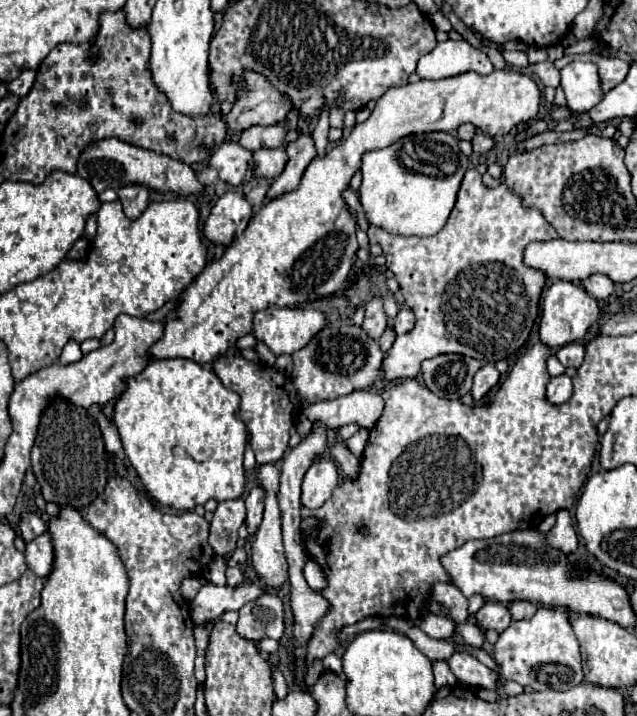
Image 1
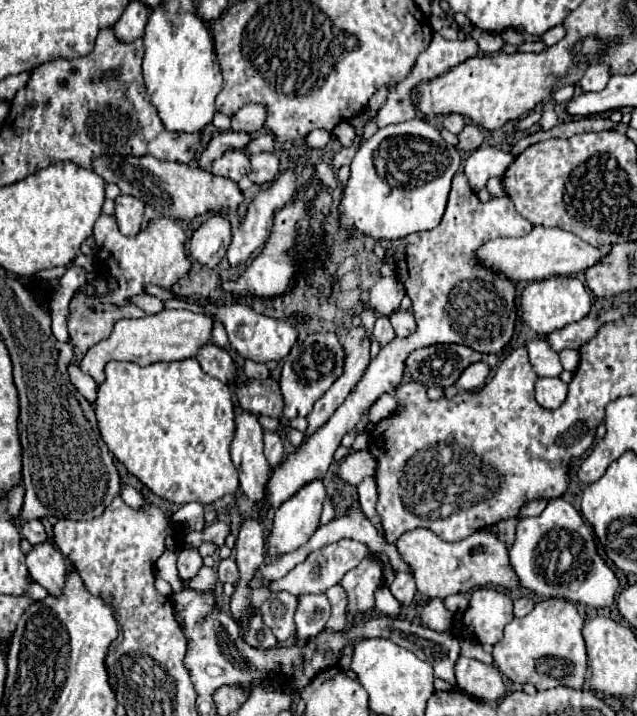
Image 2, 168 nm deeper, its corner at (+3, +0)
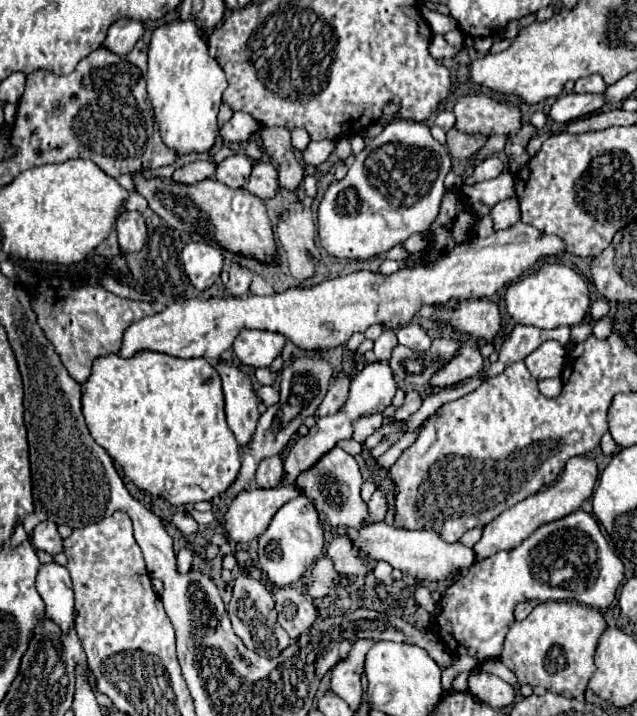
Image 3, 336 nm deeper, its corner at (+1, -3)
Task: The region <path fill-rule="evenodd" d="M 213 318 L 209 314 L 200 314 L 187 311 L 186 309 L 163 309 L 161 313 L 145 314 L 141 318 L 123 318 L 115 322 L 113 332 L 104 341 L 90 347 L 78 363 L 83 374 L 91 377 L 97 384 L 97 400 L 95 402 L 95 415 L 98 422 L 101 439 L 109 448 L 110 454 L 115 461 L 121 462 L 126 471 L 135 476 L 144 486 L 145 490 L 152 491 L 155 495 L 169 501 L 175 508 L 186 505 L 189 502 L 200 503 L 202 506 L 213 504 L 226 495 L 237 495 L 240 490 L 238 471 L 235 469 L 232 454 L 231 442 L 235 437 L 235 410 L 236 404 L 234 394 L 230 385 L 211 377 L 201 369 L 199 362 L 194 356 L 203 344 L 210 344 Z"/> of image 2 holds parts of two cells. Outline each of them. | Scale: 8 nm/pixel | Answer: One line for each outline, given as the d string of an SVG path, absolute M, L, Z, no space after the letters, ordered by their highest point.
M165 308L161 313L145 314L145 317L141 318L119 319L115 322L110 337L90 347L78 366L83 374L91 377L99 386L106 378L105 365L112 360L146 366L194 358L201 345L210 344L212 328L212 316L186 309Z
M195 358L153 363L153 365L146 366L129 361L112 360L105 365L105 373L104 383L97 388L97 400L94 406L101 439L109 448L110 454L114 456L115 461L121 462L125 466L126 471L142 483L145 490L150 490L155 495L169 501L175 508L186 505L189 502L200 503L202 506L209 505L226 495L237 495L240 490L238 471L234 467L231 454L231 442L233 442L235 437L236 429L236 404L230 385L205 373Z

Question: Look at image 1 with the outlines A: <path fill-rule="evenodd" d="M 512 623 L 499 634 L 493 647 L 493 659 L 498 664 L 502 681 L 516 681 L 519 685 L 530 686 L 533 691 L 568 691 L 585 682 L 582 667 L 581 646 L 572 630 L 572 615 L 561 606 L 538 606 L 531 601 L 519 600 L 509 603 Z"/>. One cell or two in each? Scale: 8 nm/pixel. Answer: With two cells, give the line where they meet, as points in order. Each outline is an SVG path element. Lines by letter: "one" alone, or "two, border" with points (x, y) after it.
A: two, border (539, 606), (531, 617), (512, 620)

